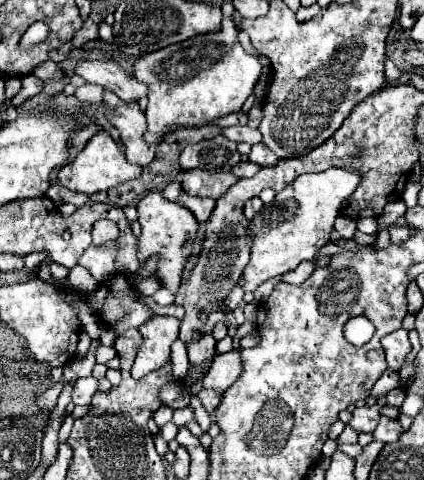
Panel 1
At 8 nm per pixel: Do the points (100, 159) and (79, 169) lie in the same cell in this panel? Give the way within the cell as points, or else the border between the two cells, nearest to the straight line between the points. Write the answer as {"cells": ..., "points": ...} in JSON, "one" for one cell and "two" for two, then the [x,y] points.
{"cells":"one","points":[[89,170]]}

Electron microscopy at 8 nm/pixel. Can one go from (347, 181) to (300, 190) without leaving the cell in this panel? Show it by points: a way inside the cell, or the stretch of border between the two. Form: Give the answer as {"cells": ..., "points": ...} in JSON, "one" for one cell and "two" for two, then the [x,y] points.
{"cells":"one","points":[[323,194]]}

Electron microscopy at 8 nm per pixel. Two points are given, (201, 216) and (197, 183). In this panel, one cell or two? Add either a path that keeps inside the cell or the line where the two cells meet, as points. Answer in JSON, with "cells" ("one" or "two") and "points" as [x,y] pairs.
{"cells":"two","points":[[183,190],[185,190],[189,195],[198,195],[199,197],[210,197],[216,200]]}

